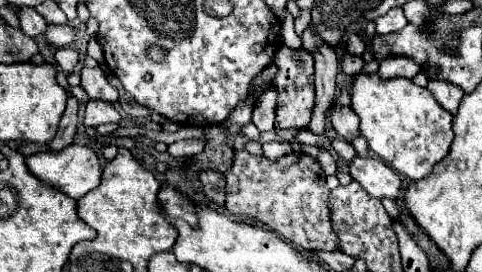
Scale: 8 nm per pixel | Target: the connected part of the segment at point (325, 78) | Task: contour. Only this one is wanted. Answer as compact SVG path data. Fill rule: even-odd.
M309 25L303 33L303 47L307 51L313 51L313 59L315 59L315 75L313 75L313 83L315 83L315 107L313 107L313 117L309 121L309 131L319 135L319 137L327 137L325 135L325 117L329 107L335 101L335 77L337 77L337 69L339 69L339 59L335 55L335 51L325 45L321 41L321 37L317 37L313 33L313 27Z

